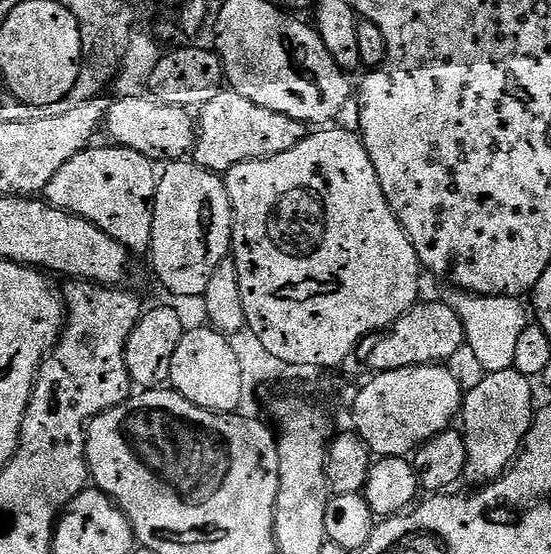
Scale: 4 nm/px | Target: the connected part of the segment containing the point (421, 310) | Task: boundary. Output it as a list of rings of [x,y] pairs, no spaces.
[[[444,300],[424,301],[412,305],[394,325],[376,334],[368,342],[370,345],[365,353],[365,361],[373,371],[385,373],[403,367],[445,363],[448,357],[455,356],[463,349],[465,332],[463,323],[459,323],[459,315],[455,315],[455,311],[451,311]]]

